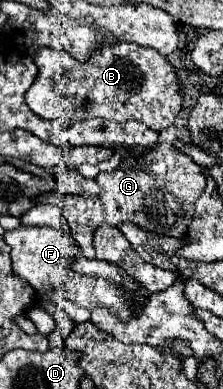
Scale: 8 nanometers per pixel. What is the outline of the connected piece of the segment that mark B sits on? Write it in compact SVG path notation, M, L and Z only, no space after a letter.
M129 42L111 44L99 48L89 60L79 62L69 52L41 46L31 58L39 74L27 90L25 100L41 118L65 118L73 122L89 118L109 118L117 122L139 120L159 132L171 126L181 112L177 74L165 56L153 48Z

